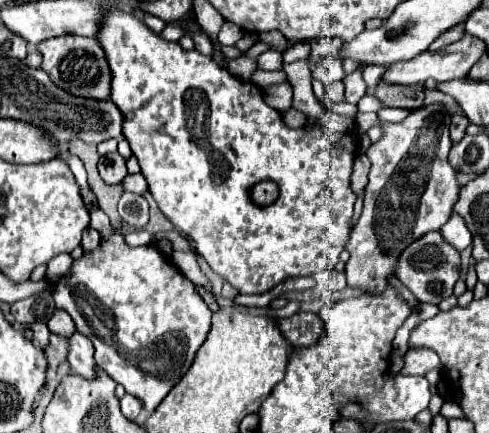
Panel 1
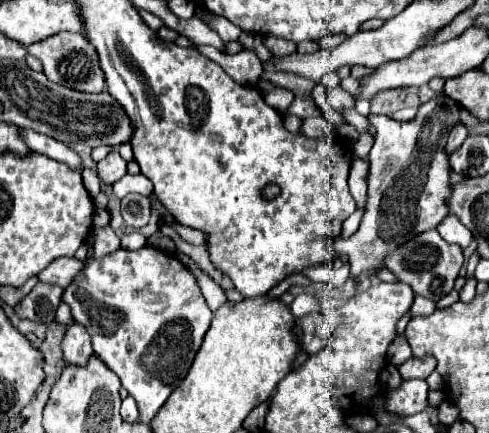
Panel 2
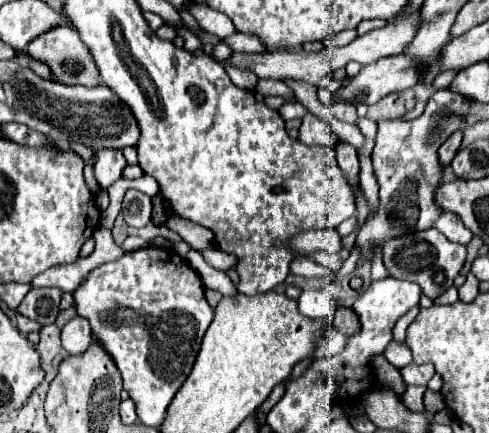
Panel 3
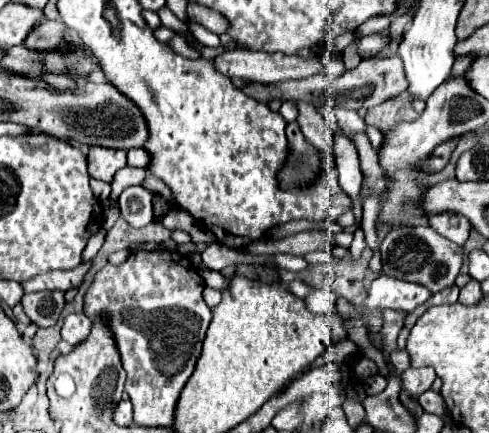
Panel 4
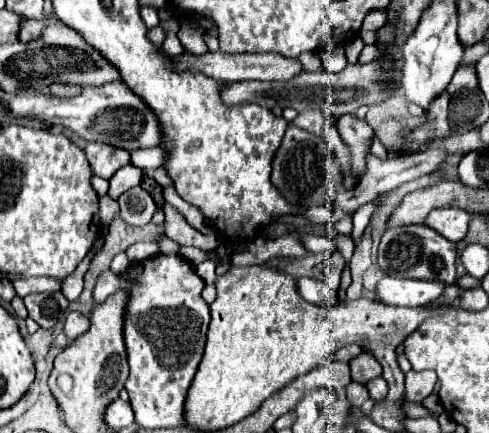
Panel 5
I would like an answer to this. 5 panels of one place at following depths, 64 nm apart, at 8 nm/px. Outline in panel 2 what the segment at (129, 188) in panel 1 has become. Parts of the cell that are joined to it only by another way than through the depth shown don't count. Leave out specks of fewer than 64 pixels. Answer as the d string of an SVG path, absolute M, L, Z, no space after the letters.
M126 174L124 178L120 178L118 182L112 184L112 192L114 192L114 196L118 200L122 200L130 192L138 192L138 194L150 196L150 188L154 188L154 186L152 186L152 182L144 174L138 174L138 176Z

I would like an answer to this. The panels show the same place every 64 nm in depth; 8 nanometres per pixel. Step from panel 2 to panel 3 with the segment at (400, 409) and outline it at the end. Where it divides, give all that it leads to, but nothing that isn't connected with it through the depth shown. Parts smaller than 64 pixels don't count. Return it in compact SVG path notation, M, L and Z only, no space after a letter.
M406 388L406 392L402 394L402 402L406 408L414 410L414 412L424 412L424 404L422 404L422 394L426 388Z

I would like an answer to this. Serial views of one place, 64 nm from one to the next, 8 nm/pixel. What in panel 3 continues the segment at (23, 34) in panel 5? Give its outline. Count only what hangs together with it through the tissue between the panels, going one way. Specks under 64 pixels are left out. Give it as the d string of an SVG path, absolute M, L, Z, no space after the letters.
M54 26L50 28L48 32L36 36L36 40L32 40L28 44L28 50L26 50L32 58L38 58L40 62L48 64L50 70L54 72L56 80L60 84L84 84L84 86L96 86L98 80L96 80L96 64L92 64L92 54L88 52L88 48L84 48L84 42L78 38L78 32L72 28L72 26Z

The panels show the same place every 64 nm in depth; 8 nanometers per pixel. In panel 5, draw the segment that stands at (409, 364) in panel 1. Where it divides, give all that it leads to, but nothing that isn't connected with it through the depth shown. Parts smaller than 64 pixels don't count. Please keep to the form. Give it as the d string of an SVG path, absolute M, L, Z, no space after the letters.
M410 370L406 374L406 392L404 398L412 404L422 404L436 386L436 372L432 370L424 370L424 372L414 372Z

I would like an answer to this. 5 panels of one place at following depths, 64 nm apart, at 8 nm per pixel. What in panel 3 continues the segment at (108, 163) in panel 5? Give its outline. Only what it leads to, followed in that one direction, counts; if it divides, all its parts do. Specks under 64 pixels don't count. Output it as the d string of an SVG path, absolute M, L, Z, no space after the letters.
M102 148L96 152L94 176L102 191L107 191L110 184L114 184L120 178L120 172L126 165L126 158L124 158L122 150Z

